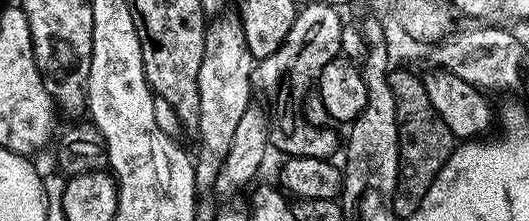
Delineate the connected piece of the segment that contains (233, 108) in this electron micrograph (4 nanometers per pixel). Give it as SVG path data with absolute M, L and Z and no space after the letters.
M233 18L227 22L223 20L214 21L205 32L205 57L203 66L199 66L199 126L196 133L201 140L199 144L199 158L194 161L194 172L196 174L196 188L198 193L205 194L212 191L215 175L219 174L222 162L226 160L231 141L235 136L236 127L239 126L240 119L246 114L246 110L251 107L251 85L249 75L253 73L255 63L251 50L247 50L247 42L243 34L243 26L240 19Z

